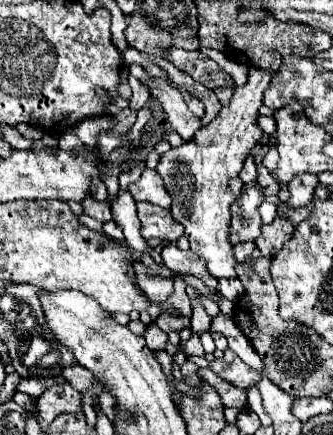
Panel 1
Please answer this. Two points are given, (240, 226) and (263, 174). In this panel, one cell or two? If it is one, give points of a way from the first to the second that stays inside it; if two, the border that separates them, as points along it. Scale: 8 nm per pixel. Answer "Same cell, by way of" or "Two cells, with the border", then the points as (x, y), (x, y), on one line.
Two cells, with the border (256, 181), (257, 184), (261, 187), (264, 197)

